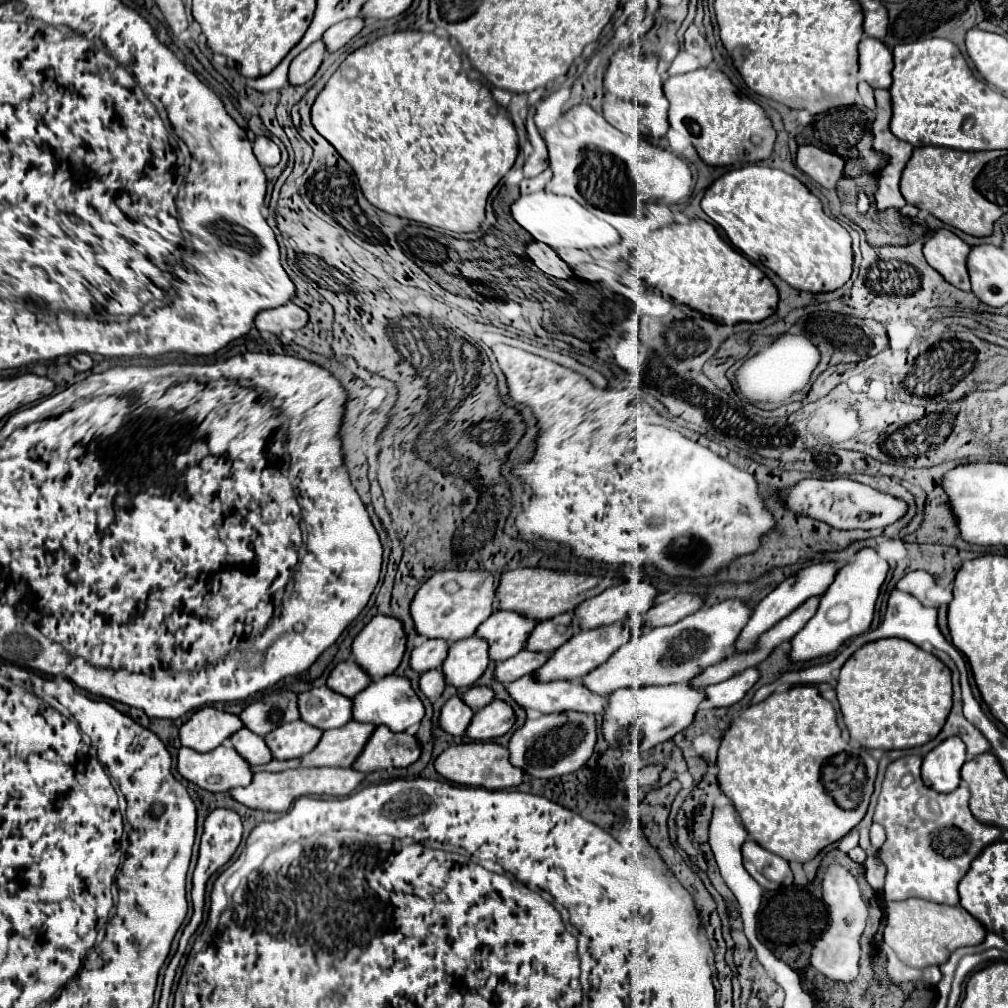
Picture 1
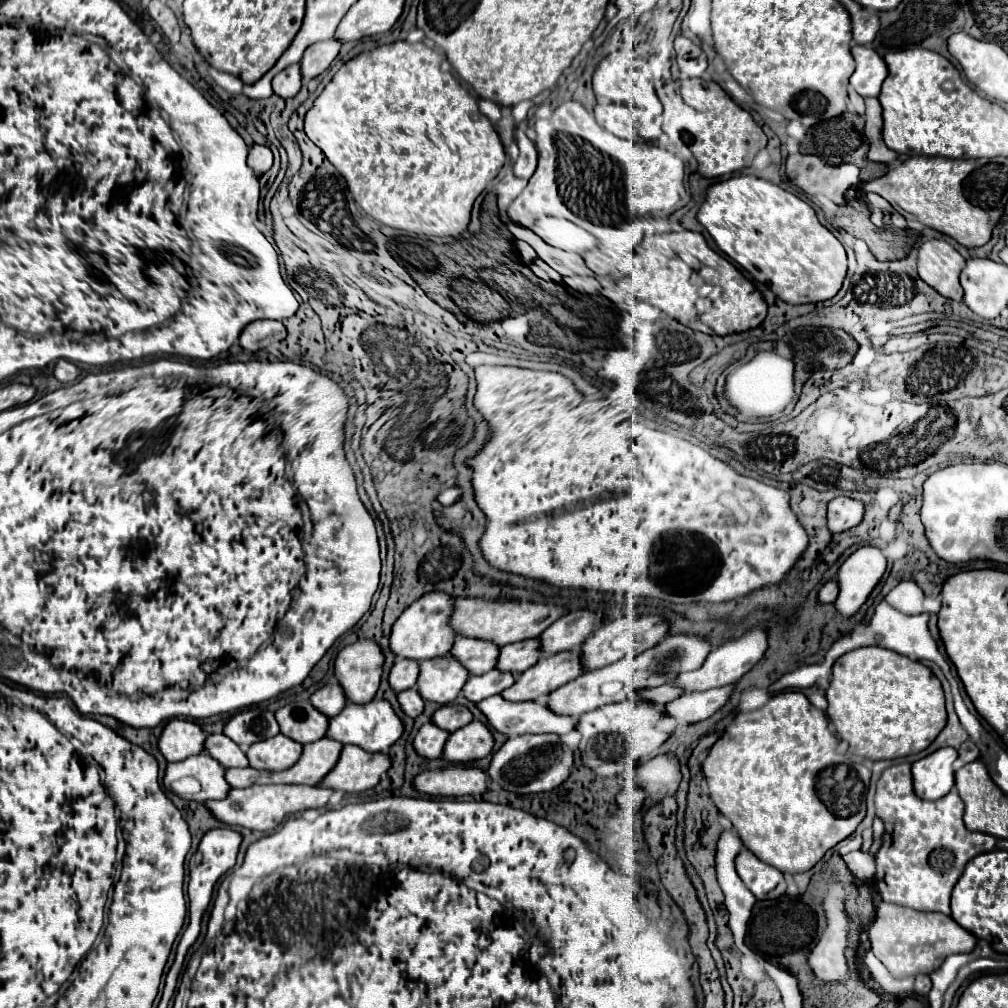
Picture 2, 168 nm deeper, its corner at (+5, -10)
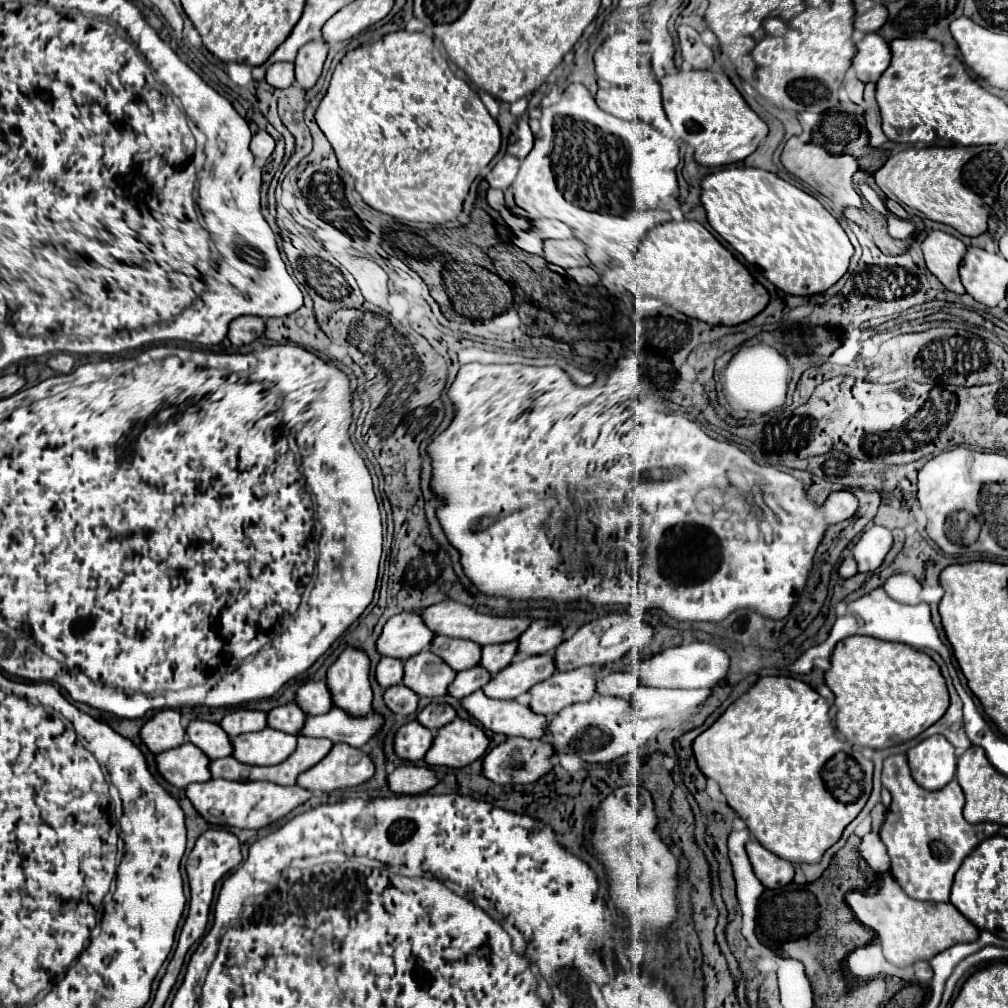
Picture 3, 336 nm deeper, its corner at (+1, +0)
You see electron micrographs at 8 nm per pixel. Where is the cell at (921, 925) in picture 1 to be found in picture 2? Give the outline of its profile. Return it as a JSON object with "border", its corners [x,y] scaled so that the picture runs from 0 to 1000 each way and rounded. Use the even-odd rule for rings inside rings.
{"border":[[[875,895],[869,901],[867,913],[861,917],[861,931],[867,948],[889,968],[909,968],[927,964],[938,948],[950,944],[962,944],[968,938],[968,929],[960,927],[954,919],[946,915],[944,909],[933,905],[909,905],[891,897]]]}

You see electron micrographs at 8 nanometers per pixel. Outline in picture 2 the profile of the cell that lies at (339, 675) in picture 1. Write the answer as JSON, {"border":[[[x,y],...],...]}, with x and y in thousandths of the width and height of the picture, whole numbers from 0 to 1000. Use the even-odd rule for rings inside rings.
{"border":[[[323,679],[319,681],[317,685],[313,685],[310,690],[308,690],[308,696],[310,700],[313,700],[313,704],[317,704],[321,710],[329,712],[333,708],[337,708],[337,704],[341,702],[343,698],[343,692],[341,692],[341,687],[337,683],[337,679]]]}

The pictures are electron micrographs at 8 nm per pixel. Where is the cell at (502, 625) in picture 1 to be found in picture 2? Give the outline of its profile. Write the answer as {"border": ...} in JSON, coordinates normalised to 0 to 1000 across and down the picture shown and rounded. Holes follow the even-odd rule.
{"border":[[[452,633],[448,639],[448,651],[462,661],[466,669],[482,669],[492,661],[496,643],[488,637],[476,637],[472,633]]]}

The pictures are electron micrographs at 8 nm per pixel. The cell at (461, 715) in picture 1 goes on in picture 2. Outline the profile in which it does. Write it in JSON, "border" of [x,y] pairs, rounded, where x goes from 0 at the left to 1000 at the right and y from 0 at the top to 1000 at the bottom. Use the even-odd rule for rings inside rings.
{"border":[[[425,716],[425,718],[421,718],[421,720],[415,724],[415,728],[411,730],[409,740],[411,740],[411,744],[413,744],[419,752],[429,754],[429,752],[435,752],[435,750],[438,748],[442,732],[444,732],[444,726],[437,724],[437,722],[431,720],[429,716]]]}

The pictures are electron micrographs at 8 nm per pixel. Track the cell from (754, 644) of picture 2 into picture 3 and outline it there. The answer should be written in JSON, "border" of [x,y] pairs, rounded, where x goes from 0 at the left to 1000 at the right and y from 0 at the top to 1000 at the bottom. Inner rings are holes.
{"border":[[[687,637],[671,643],[663,643],[647,653],[647,657],[633,659],[633,673],[637,681],[653,681],[653,683],[708,683],[722,667],[724,651],[700,637]]]}

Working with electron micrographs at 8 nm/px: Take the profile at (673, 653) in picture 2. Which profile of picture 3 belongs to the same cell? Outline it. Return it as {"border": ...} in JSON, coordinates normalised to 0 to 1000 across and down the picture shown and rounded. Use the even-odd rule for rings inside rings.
{"border":[[[579,661],[565,667],[550,667],[544,675],[532,679],[528,688],[528,704],[550,710],[558,702],[571,696],[583,696],[591,688],[591,679],[599,673],[599,661]]]}

